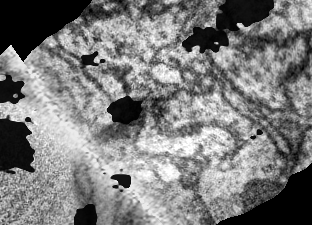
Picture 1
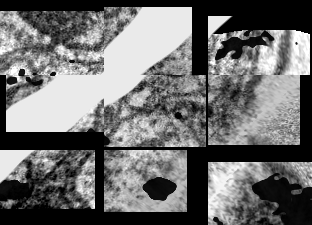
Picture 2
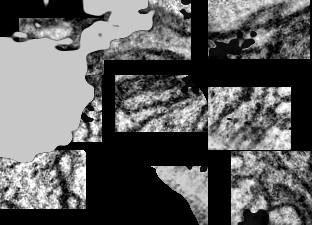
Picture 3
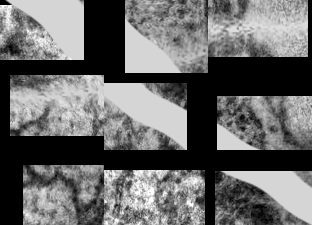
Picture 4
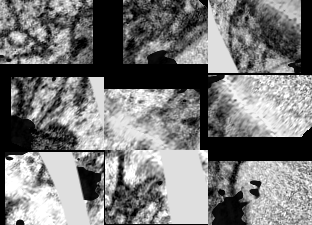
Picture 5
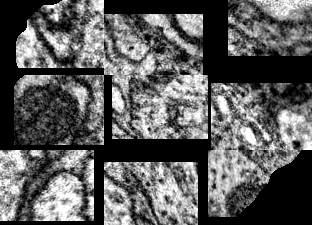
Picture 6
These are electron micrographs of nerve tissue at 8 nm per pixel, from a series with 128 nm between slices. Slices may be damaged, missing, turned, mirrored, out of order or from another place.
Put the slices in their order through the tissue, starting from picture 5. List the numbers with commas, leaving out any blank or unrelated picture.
5, 3, 4, 1, 2, 6

